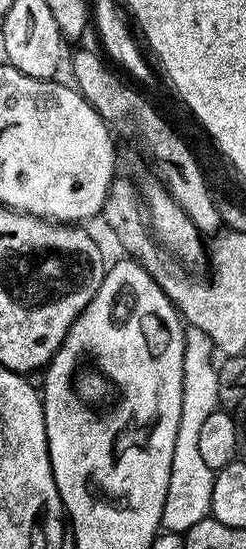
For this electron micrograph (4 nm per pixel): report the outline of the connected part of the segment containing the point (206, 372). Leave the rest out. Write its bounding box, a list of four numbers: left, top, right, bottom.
[161,329,219,532]

